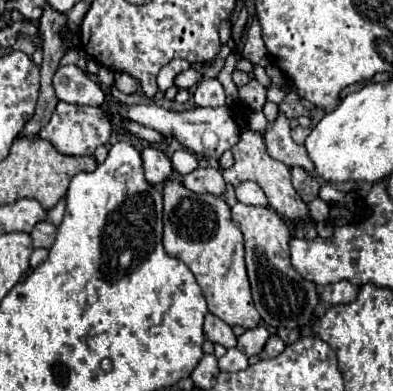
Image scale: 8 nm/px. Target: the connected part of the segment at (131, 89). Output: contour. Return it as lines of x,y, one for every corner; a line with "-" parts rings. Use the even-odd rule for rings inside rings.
116,72
114,78
116,78
116,88
118,88
120,92
124,92
124,94
136,94
138,82
136,82
132,76
128,76
128,74
124,74
124,72

